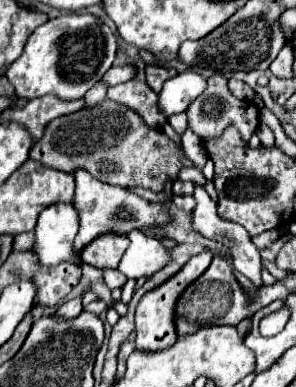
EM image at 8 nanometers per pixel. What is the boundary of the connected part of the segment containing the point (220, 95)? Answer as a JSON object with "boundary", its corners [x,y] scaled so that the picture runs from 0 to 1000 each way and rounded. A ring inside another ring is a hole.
{"boundary":[[[723,194],[723,199],[703,204],[696,235],[682,245],[669,245],[669,256],[635,276],[628,297],[635,297],[635,328],[676,354],[682,370],[696,370],[709,359],[730,359],[777,323],[797,328],[804,344],[818,349],[818,364],[838,370],[845,354],[865,344],[872,318],[878,318],[872,276],[851,261],[784,251],[777,235],[770,235],[770,225],[764,225],[764,204],[750,194]]]}

